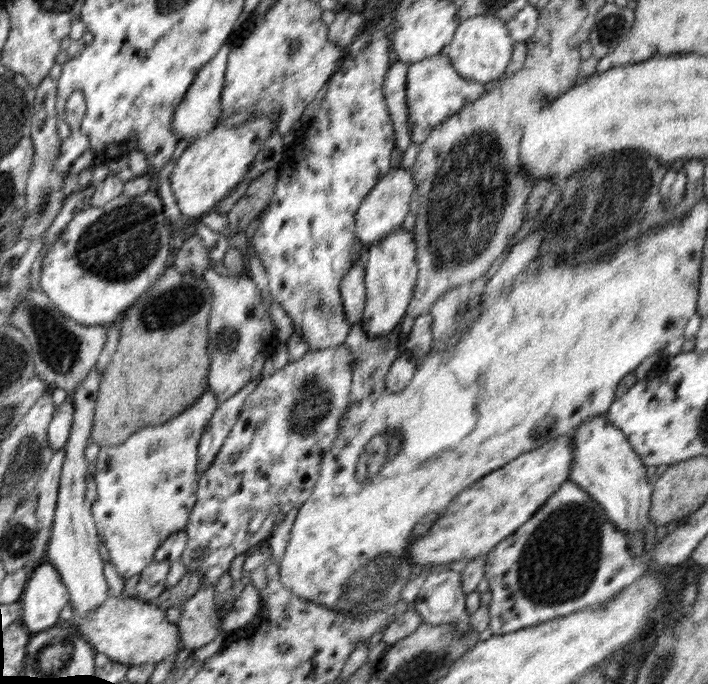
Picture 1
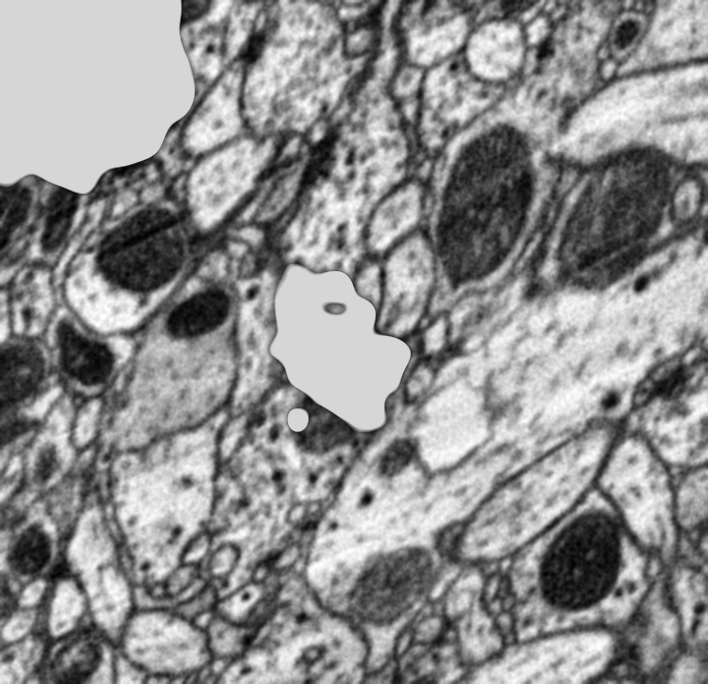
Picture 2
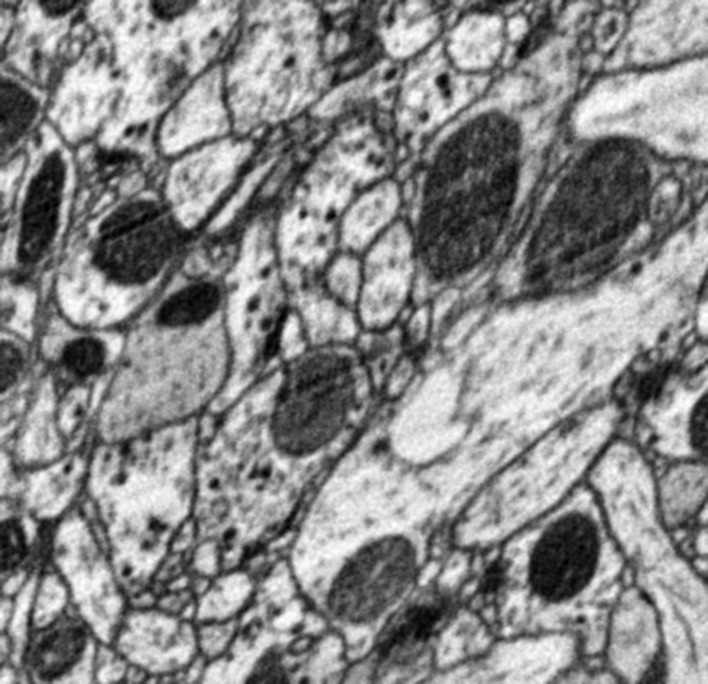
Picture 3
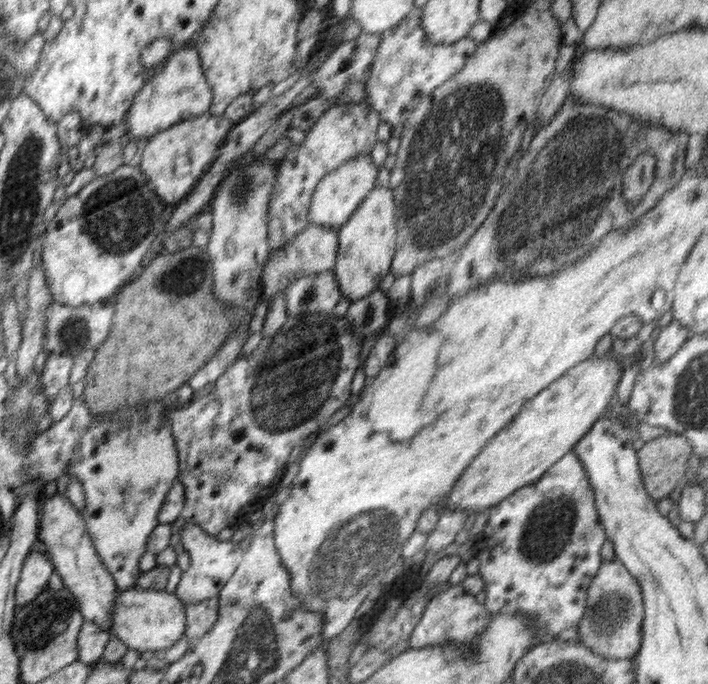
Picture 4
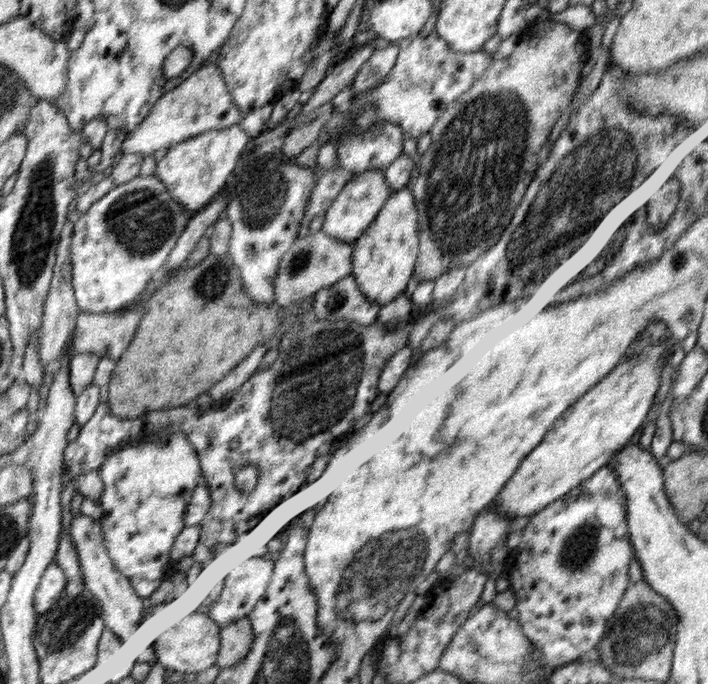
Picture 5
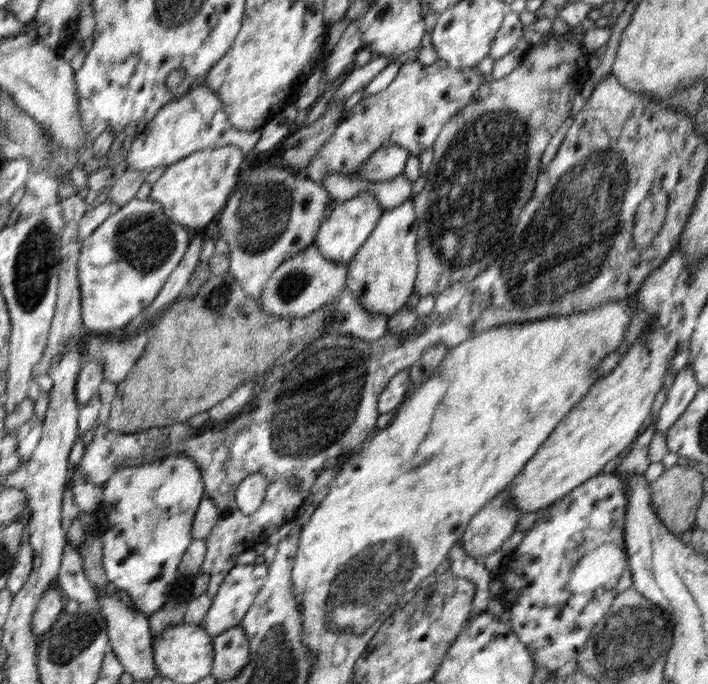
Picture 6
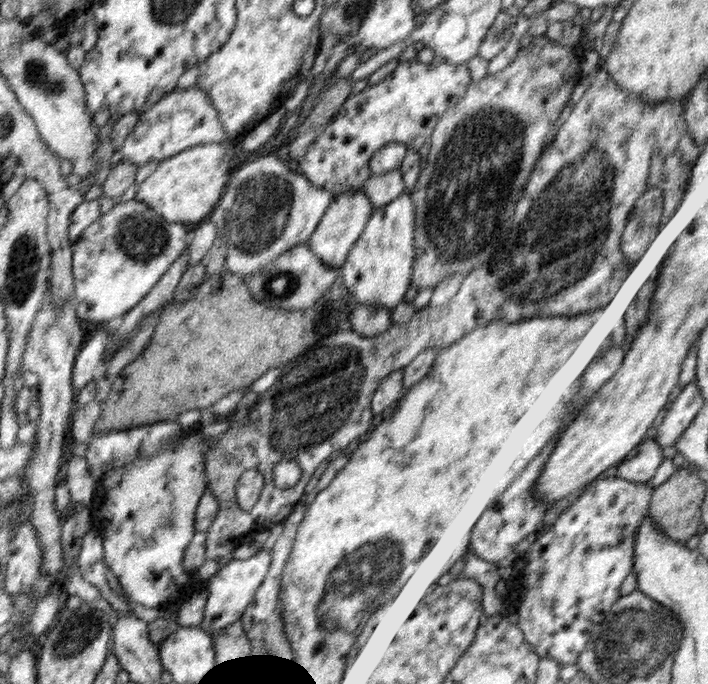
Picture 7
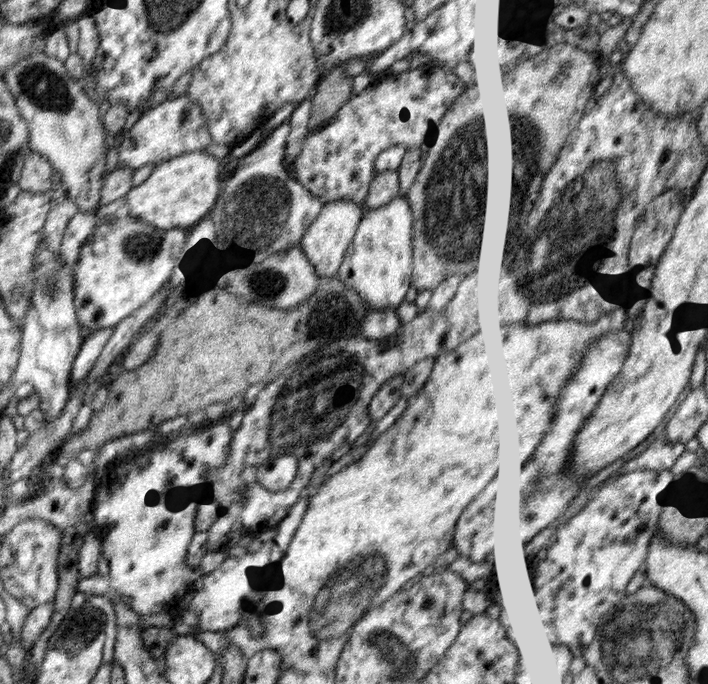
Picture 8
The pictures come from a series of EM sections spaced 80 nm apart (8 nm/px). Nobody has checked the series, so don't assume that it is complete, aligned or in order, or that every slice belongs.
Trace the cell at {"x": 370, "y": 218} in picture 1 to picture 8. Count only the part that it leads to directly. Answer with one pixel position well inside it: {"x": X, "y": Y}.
{"x": 334, "y": 231}

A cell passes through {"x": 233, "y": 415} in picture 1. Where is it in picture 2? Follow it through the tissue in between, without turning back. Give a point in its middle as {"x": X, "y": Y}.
{"x": 232, "y": 437}

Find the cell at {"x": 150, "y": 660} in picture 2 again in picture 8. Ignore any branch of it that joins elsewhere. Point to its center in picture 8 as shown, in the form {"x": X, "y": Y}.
{"x": 189, "y": 663}

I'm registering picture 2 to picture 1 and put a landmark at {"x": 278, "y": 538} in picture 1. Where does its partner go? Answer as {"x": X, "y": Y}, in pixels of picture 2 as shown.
{"x": 297, "y": 544}

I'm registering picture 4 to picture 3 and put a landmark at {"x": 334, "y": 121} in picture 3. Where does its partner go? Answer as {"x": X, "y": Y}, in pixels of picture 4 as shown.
{"x": 313, "y": 94}

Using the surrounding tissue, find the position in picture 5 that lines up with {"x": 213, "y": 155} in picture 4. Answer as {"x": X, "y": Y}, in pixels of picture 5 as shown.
{"x": 234, "y": 164}

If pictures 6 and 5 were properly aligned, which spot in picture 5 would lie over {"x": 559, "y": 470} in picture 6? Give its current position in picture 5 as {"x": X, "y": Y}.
{"x": 567, "y": 460}

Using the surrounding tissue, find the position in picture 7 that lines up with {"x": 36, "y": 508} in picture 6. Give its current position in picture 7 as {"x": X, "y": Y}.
{"x": 32, "y": 505}

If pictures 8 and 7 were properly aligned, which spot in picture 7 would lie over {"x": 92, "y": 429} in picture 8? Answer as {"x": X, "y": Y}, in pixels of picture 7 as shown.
{"x": 97, "y": 423}

